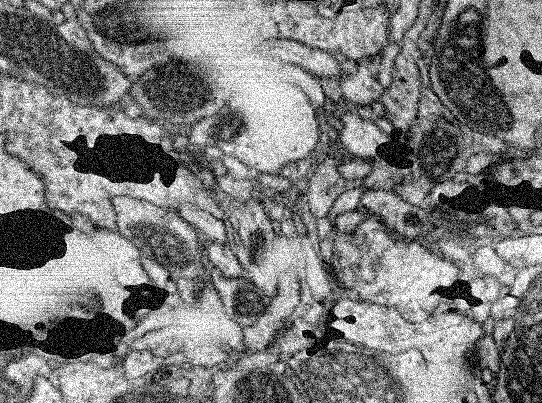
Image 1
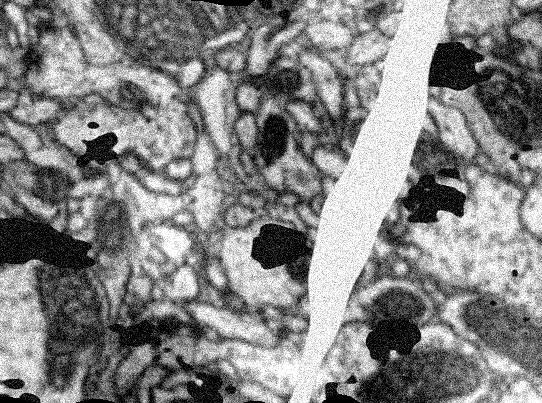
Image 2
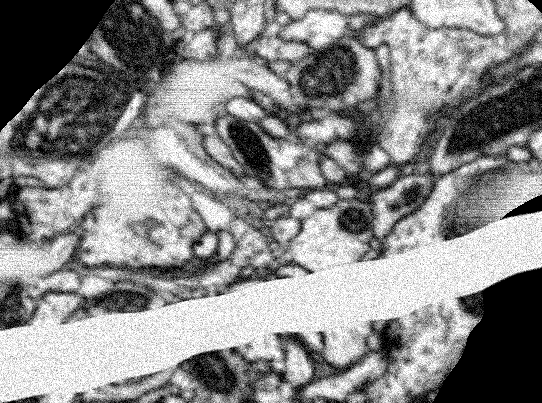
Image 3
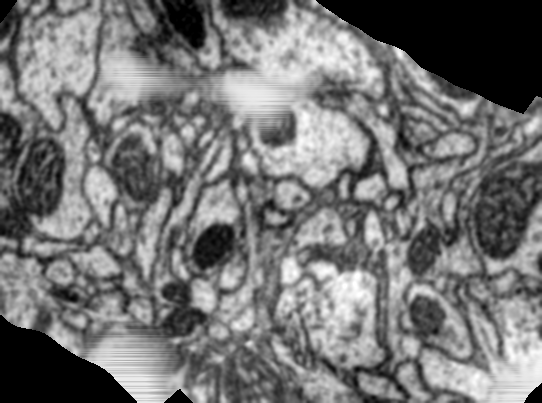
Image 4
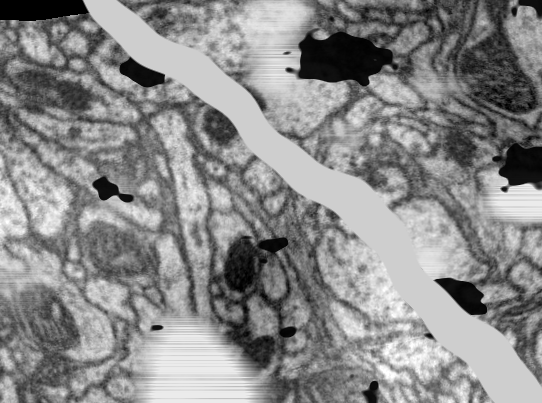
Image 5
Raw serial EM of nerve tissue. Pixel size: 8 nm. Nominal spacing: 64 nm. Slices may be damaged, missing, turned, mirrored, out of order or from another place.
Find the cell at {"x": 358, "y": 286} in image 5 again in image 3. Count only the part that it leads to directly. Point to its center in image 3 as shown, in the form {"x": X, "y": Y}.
{"x": 153, "y": 230}

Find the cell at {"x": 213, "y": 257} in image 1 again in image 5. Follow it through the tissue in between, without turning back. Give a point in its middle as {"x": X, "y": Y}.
{"x": 226, "y": 311}

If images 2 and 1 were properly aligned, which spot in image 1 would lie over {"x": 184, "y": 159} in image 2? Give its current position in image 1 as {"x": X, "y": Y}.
{"x": 343, "y": 229}

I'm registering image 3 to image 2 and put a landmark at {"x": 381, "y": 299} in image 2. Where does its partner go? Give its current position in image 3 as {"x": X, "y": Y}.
{"x": 394, "y": 206}

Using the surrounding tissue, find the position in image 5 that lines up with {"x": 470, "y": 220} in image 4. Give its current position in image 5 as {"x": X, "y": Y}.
{"x": 474, "y": 99}

